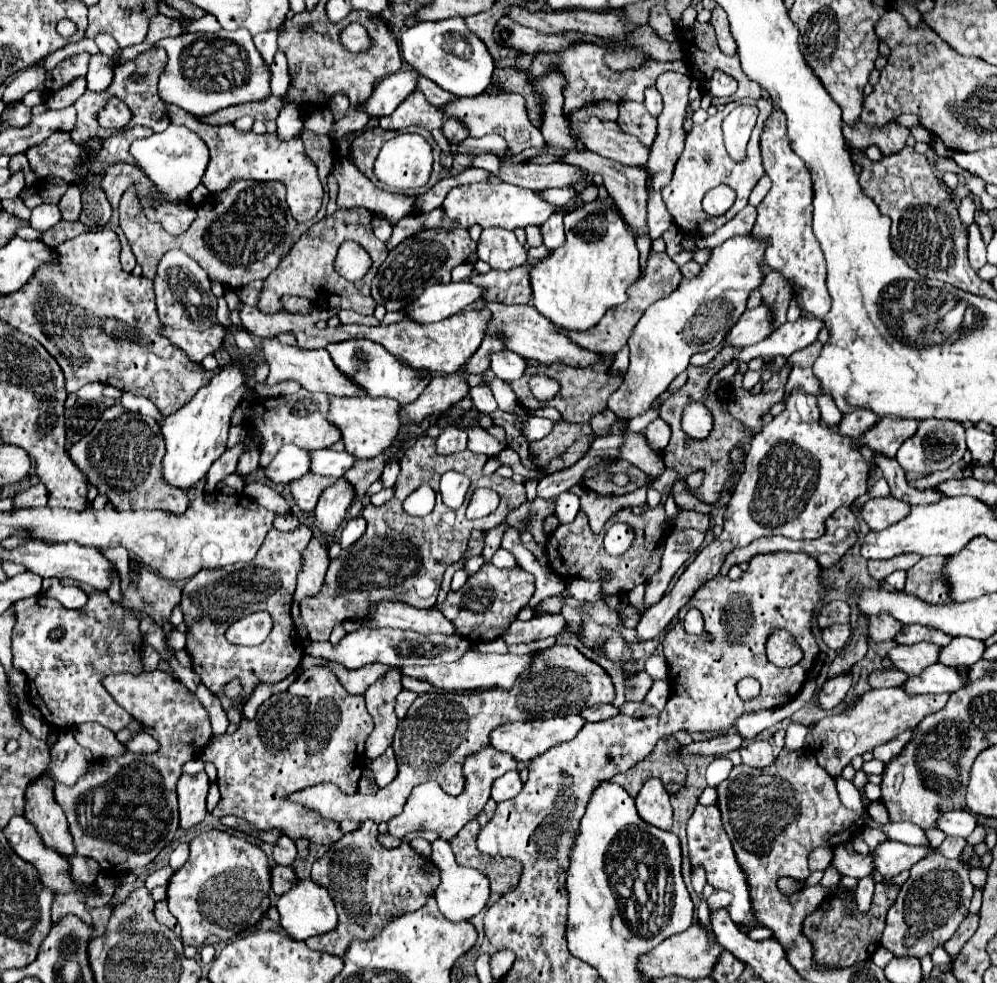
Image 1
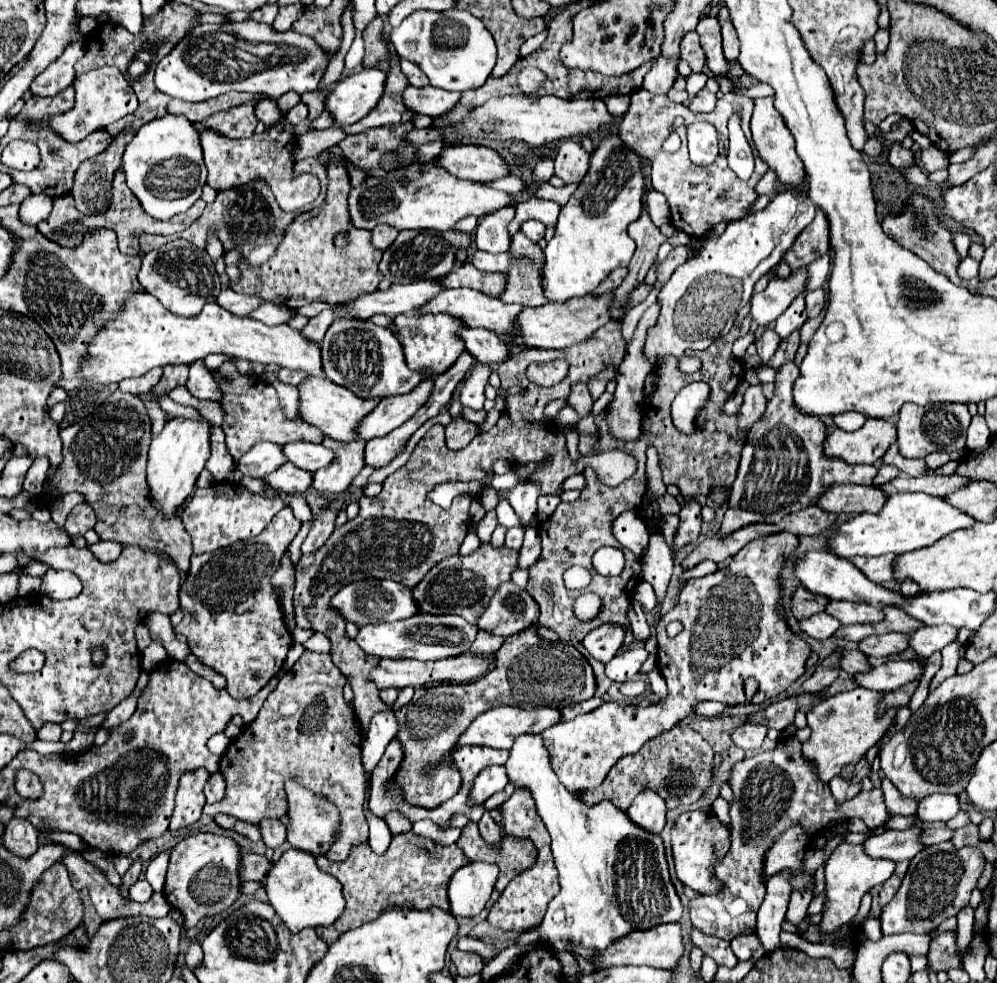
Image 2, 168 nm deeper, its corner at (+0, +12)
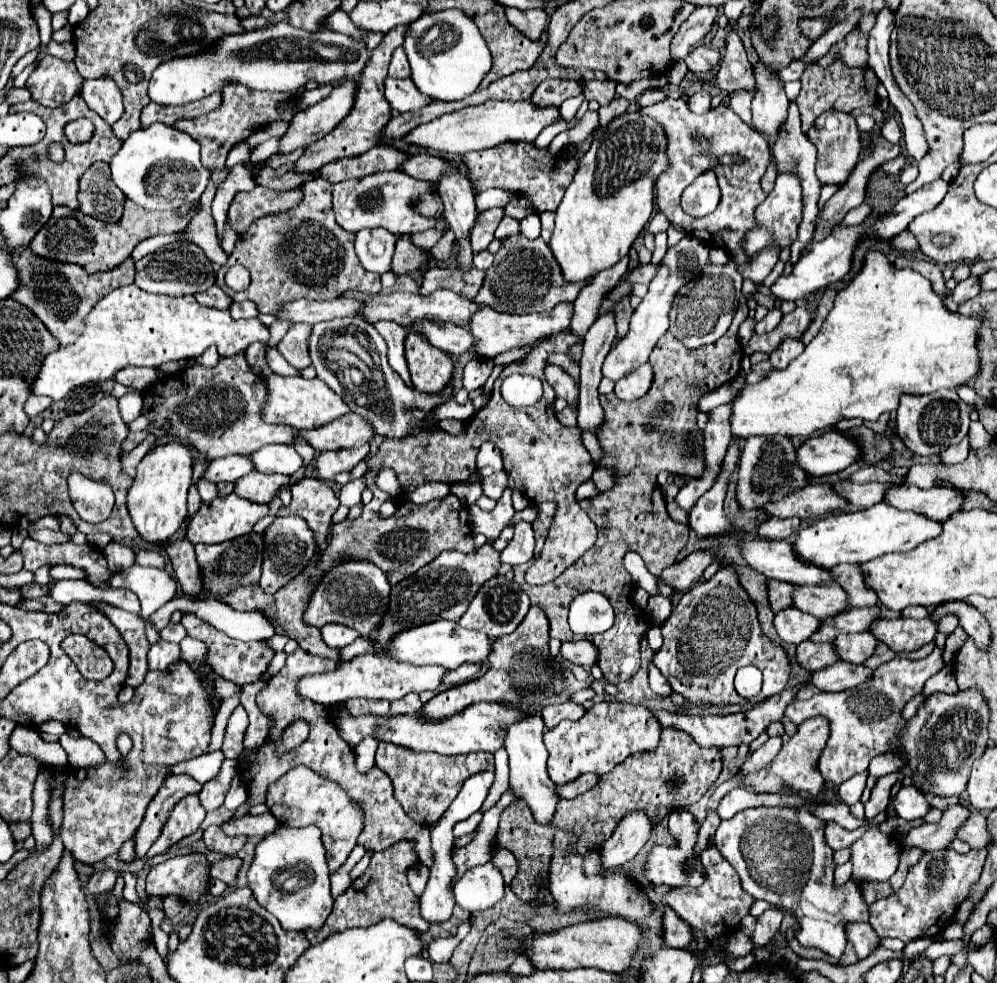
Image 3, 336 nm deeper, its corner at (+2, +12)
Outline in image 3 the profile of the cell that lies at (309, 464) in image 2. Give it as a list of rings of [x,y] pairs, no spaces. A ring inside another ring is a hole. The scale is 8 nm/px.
[[[271,444],[263,446],[255,454],[251,454],[255,470],[263,474],[295,474],[303,468],[303,458],[297,454],[297,450],[291,444]]]

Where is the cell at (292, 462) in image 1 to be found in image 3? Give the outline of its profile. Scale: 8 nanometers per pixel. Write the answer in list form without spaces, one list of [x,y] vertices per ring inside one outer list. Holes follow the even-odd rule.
[[[235,454],[235,456],[225,456],[225,458],[217,458],[209,464],[207,472],[203,474],[203,478],[219,484],[219,482],[237,482],[239,478],[247,476],[249,472],[253,472],[255,466],[251,466],[251,456],[245,454]]]

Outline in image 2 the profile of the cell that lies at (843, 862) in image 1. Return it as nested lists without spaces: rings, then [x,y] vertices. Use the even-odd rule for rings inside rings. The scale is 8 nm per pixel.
[[[911,826],[907,830],[887,830],[879,836],[869,838],[865,844],[865,852],[873,858],[887,858],[893,862],[911,860],[917,852],[925,848],[921,842],[921,830]]]

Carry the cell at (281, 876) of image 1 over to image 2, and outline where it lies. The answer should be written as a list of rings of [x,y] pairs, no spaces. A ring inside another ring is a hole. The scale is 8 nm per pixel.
[[[243,854],[239,862],[239,880],[255,880],[261,882],[265,878],[265,870],[269,870],[271,862],[259,854]]]

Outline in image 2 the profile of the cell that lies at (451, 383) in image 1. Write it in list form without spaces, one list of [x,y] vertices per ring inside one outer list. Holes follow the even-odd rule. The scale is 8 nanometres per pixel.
[[[433,378],[423,380],[413,392],[399,396],[399,398],[383,398],[365,418],[359,420],[355,426],[355,436],[357,440],[371,440],[371,438],[381,438],[393,432],[397,426],[407,422],[429,398],[429,390],[433,386]]]

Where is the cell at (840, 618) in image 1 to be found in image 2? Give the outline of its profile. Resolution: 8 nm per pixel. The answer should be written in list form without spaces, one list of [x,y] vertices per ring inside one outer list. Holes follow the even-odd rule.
[[[797,586],[795,594],[793,594],[793,602],[789,606],[791,614],[795,618],[809,618],[817,612],[823,612],[825,610],[825,602],[829,602],[827,598],[821,598],[817,594],[809,594],[809,590],[805,590],[803,586]]]

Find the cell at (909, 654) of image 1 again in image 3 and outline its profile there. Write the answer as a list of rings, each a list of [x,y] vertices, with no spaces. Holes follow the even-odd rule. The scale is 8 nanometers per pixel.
[[[861,632],[861,634],[839,634],[839,638],[835,638],[833,644],[841,660],[851,664],[863,664],[881,642],[873,638],[871,632]]]

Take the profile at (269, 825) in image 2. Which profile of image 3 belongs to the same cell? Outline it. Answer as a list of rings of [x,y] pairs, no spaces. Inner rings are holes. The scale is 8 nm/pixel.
[[[265,812],[265,814],[259,814],[259,816],[243,816],[243,818],[237,818],[237,820],[231,820],[231,822],[225,822],[221,824],[223,832],[229,834],[229,836],[239,836],[239,834],[245,834],[245,836],[255,836],[255,838],[267,838],[267,834],[273,834],[277,830],[277,822],[275,822],[275,816]]]

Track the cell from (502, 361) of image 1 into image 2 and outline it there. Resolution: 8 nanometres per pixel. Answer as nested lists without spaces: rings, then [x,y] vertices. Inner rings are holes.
[[[461,328],[457,336],[463,340],[465,350],[481,364],[503,362],[509,354],[509,346],[495,336],[495,332],[485,328]]]

